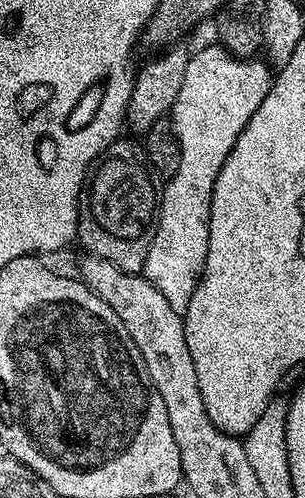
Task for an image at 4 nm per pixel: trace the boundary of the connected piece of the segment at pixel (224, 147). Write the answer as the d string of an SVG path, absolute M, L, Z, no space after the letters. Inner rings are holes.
M212 44L207 46L203 51L194 51L194 61L188 65L185 72L185 84L183 90L177 96L175 101L175 109L173 111L173 125L175 127L175 135L179 141L179 167L175 174L170 175L169 182L171 182L171 198L164 197L161 202L161 209L158 212L158 219L155 224L155 239L153 244L149 244L149 252L147 253L147 259L143 265L143 274L151 281L157 288L157 292L161 292L161 296L165 296L165 300L169 300L169 304L173 304L173 308L177 311L184 311L191 299L191 292L196 290L199 286L199 279L201 277L201 267L205 264L205 256L207 255L207 249L209 248L209 216L211 215L211 197L213 196L213 188L215 187L215 181L217 176L221 172L223 167L223 160L229 156L231 146L237 144L237 136L241 136L243 129L247 127L247 121L249 116L253 116L256 106L261 104L264 93L271 87L273 81L272 71L267 71L265 67L259 63L259 60L248 60L245 58L236 58L234 54L230 54L228 50L224 50L222 46L218 44Z

